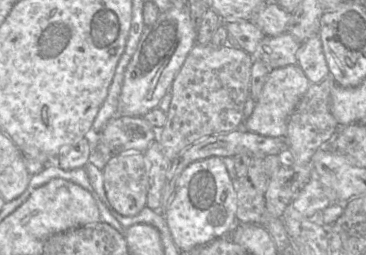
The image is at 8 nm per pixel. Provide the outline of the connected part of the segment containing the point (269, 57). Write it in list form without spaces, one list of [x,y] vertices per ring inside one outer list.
[[[289,33],[275,37],[265,36],[252,57],[268,65],[270,69],[296,65],[297,51],[301,44]]]

